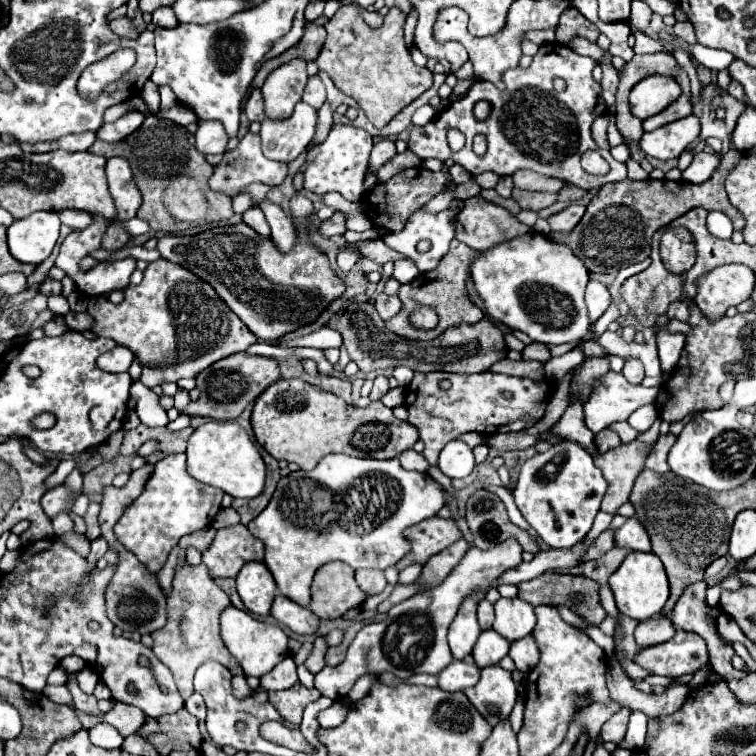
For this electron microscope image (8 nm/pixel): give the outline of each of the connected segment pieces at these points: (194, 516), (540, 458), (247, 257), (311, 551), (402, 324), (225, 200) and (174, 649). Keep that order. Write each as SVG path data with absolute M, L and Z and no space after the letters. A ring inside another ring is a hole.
M184 453L168 455L154 465L154 473L148 479L142 495L130 507L126 507L114 525L114 533L150 573L158 573L164 567L172 547L178 545L180 537L204 529L212 523L212 517L216 517L216 513L222 509L222 497L224 491L194 481L186 473Z
M562 441L552 445L546 453L536 453L528 459L512 491L524 519L554 549L568 549L588 535L604 493L606 479L594 465L592 455L574 441Z
M298 191L289 202L294 229L296 229L296 245L288 253L280 253L270 237L260 237L252 227L246 223L238 225L226 225L226 227L214 227L204 233L192 235L192 237L178 237L178 235L164 235L158 239L158 253L178 265L184 265L192 273L196 273L200 279L208 281L216 293L228 303L228 307L246 323L246 327L262 341L276 343L286 333L292 333L308 323L314 323L324 309L330 307L332 301L340 299L346 291L346 283L334 273L334 269L328 263L328 257L316 249L308 241L308 225L306 219L314 213L312 201Z
M326 455L312 471L296 471L282 477L268 507L248 523L248 531L266 547L266 567L274 575L278 591L294 603L310 605L310 585L314 573L326 561L358 561L358 569L386 569L396 565L410 543L402 537L406 527L436 517L444 507L444 487L428 473L406 471L398 459L358 459L350 455Z
M454 239L452 245L450 245L450 251L440 259L440 265L438 265L436 269L418 275L412 283L400 285L398 297L400 297L400 301L402 301L402 309L400 309L398 315L394 315L392 319L386 321L386 327L388 327L392 333L400 335L400 337L428 341L428 339L438 337L438 335L444 333L446 329L460 325L460 323L474 325L476 321L482 321L482 319L484 319L484 313L470 301L468 291L466 291L466 279L468 279L470 263L472 263L472 259L476 257L476 253L478 253L478 251L474 251L474 249L470 249L468 245L464 245L464 243L460 243L458 239ZM422 305L434 307L434 309L438 311L440 323L438 323L436 329L420 331L420 329L414 329L414 327L408 323L408 311L414 311L416 307L422 307Z
M148 115L142 123L140 129L136 129L130 137L126 137L122 143L104 143L100 139L94 141L94 145L90 147L92 153L96 155L102 155L106 159L110 157L124 157L130 161L130 167L132 167L132 173L134 173L134 181L144 197L142 201L142 207L138 211L136 217L144 219L150 223L150 229L152 231L162 231L162 233L178 233L182 229L186 229L186 223L184 221L178 221L174 219L162 205L162 193L164 189L168 187L168 181L172 177L176 177L176 171L178 175L188 175L188 177L194 177L202 183L204 191L206 191L206 199L210 203L210 213L208 213L208 221L222 221L222 219L230 219L234 213L232 213L232 199L224 193L212 193L212 189L208 189L208 177L212 175L212 165L208 165L208 161L204 159L202 153L196 151L196 145L194 145L194 135L190 135L186 131L186 127L182 125L176 125L168 119L160 119L160 117L152 117Z
M184 563L182 569L176 571L174 587L168 597L168 609L166 609L168 621L166 621L164 629L158 629L156 633L152 633L152 639L154 639L152 651L172 671L176 687L184 699L188 699L194 693L192 679L194 679L196 669L204 661L216 659L218 663L228 667L232 675L242 673L238 661L228 653L228 649L220 637L220 613L226 609L226 605L230 605L230 599L216 585L212 575L208 573L206 565L190 567L188 563Z

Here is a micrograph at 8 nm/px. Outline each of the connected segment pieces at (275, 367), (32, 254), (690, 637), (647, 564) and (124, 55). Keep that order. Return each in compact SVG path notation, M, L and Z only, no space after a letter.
M236 353L226 359L216 361L208 369L204 369L196 377L196 387L200 391L200 399L194 403L188 403L188 413L184 415L200 415L210 419L236 419L242 415L242 411L272 383L276 383L282 377L280 365L276 359L260 357L260 355L248 355L248 353Z
M36 211L30 217L14 221L8 227L8 247L18 261L40 265L44 259L50 257L58 235L58 213Z
M676 631L670 641L642 649L636 657L636 663L654 675L682 677L708 663L706 643L696 633Z
M630 551L624 563L612 573L610 589L614 593L618 611L636 621L646 621L654 617L656 613L660 613L670 597L668 577L666 577L662 561L654 553L640 553L640 551Z
M121 49L114 53L114 55L110 55L110 57L106 57L106 59L98 61L98 63L92 63L92 65L82 73L82 77L80 77L80 81L78 81L78 91L80 91L84 97L94 99L96 95L102 93L102 89L104 89L108 83L120 79L120 77L134 65L134 61L136 61L134 51Z

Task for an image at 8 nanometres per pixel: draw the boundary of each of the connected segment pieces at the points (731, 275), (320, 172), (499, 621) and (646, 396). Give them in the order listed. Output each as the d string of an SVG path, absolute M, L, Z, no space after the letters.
M722 265L698 279L696 305L708 321L718 321L726 309L740 305L754 289L754 271L744 265Z
M332 123L330 135L324 143L312 147L306 153L306 171L304 171L304 189L316 195L324 195L328 191L338 191L348 201L360 201L364 197L364 173L368 167L368 157L372 151L372 135L364 129L356 129L354 125Z
M498 599L494 603L496 619L494 619L494 631L504 635L510 643L518 641L532 633L536 617L534 607L530 603L524 603L522 599Z
M608 371L604 375L600 375L594 385L592 385L592 391L586 399L586 415L584 415L584 421L586 421L586 427L596 435L600 433L602 429L606 429L608 425L612 423L618 423L618 421L626 421L638 407L646 405L646 403L654 403L658 397L658 389L646 389L646 387L636 387L636 385L630 385L624 375L620 373L614 373L614 371Z

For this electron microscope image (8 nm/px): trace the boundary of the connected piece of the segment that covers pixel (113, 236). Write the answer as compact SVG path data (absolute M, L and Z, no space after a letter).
M114 221L106 229L106 233L102 237L102 249L106 249L106 251L118 251L118 249L122 249L128 243L128 237L130 235L118 225L118 221Z

